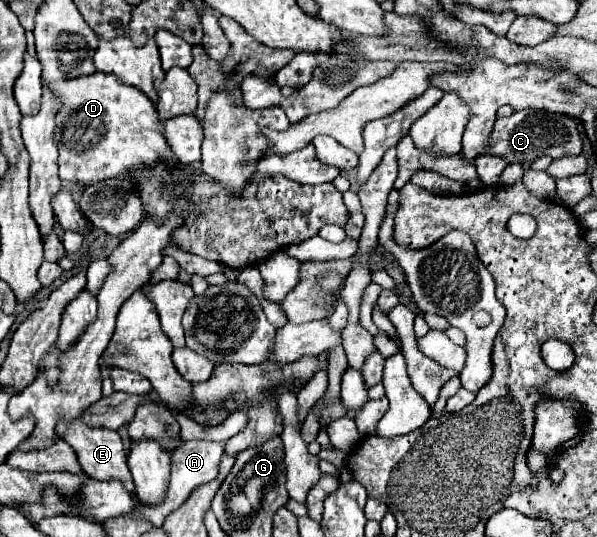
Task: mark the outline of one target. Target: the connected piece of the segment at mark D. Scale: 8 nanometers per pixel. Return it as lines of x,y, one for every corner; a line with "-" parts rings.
94,72
74,80
52,82
48,88
60,100
54,138
60,150
58,168
64,182
90,186
128,170
156,166
158,158
172,160
154,104
140,90
120,84
114,74

